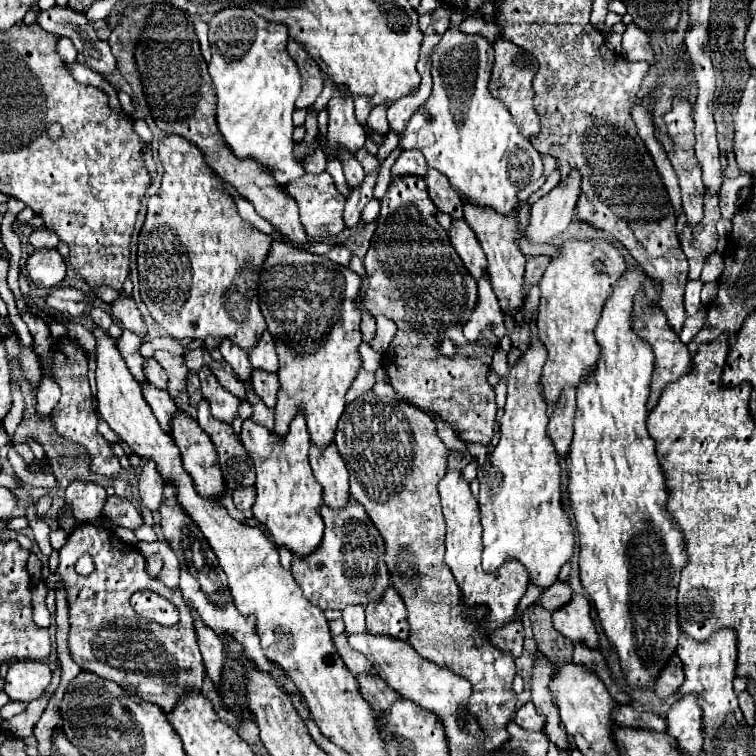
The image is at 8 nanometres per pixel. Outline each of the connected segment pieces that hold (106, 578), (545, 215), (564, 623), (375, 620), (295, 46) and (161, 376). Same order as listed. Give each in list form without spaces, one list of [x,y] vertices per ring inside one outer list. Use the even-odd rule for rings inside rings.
[[[90,524],[76,526],[68,534],[68,542],[58,550],[56,572],[44,584],[48,590],[56,590],[58,584],[66,590],[70,620],[68,648],[72,660],[82,670],[112,680],[128,688],[128,692],[136,692],[142,700],[158,704],[164,712],[174,708],[186,688],[202,688],[206,668],[198,650],[190,610],[186,604],[176,604],[180,620],[174,626],[160,626],[134,614],[130,606],[134,592],[152,590],[164,598],[172,598],[178,590],[168,590],[160,580],[152,580],[146,574],[144,556],[126,546],[114,532]],[[84,554],[90,554],[96,564],[90,576],[78,576],[74,570],[76,560]]]
[[[572,170],[566,180],[560,180],[546,196],[532,206],[532,218],[528,226],[528,238],[532,242],[554,244],[554,238],[562,234],[576,216],[576,202],[580,198],[582,176]]]
[[[574,594],[568,606],[552,614],[552,622],[554,622],[554,628],[572,644],[584,644],[586,648],[592,648],[592,650],[600,648],[598,634],[590,618],[590,604],[584,596]]]
[[[392,586],[384,590],[380,602],[368,604],[366,626],[374,636],[396,636],[396,640],[408,642],[408,612]]]
[[[288,40],[286,48],[288,48],[288,54],[296,62],[296,66],[300,70],[300,76],[302,76],[302,92],[300,92],[300,96],[296,100],[296,108],[308,108],[324,88],[322,72],[316,66],[314,58],[298,42]]]
[[[146,358],[144,362],[144,374],[146,378],[156,386],[156,388],[168,388],[168,378],[164,368],[154,360],[154,358]]]

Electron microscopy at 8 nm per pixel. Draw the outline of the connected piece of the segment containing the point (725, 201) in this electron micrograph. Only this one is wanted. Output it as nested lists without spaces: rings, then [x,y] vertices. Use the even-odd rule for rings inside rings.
[[[740,174],[738,178],[734,180],[724,180],[722,184],[722,190],[720,190],[720,210],[722,210],[722,216],[732,220],[738,206],[736,206],[736,198],[738,198],[738,190],[742,186],[750,186],[752,184],[752,178],[748,174]]]

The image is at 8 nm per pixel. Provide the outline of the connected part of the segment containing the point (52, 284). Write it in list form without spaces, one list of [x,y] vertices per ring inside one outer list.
[[[34,250],[26,260],[30,280],[42,288],[56,288],[66,276],[66,262],[58,250]]]

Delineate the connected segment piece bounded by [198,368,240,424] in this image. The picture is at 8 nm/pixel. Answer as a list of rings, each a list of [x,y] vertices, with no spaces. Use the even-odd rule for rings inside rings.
[[[202,368],[198,376],[200,376],[200,386],[202,386],[202,398],[210,402],[212,416],[226,424],[232,424],[234,418],[238,416],[240,398],[224,390],[220,382],[214,378],[214,374],[210,372],[210,368]]]

